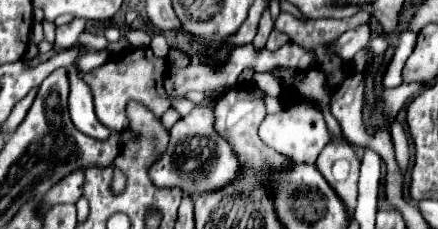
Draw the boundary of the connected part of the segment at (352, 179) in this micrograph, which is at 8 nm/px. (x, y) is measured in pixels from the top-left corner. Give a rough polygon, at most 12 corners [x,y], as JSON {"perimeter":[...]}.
{"perimeter":[[324,117],[332,139],[316,167],[352,213],[360,159],[342,137],[338,121]]}

